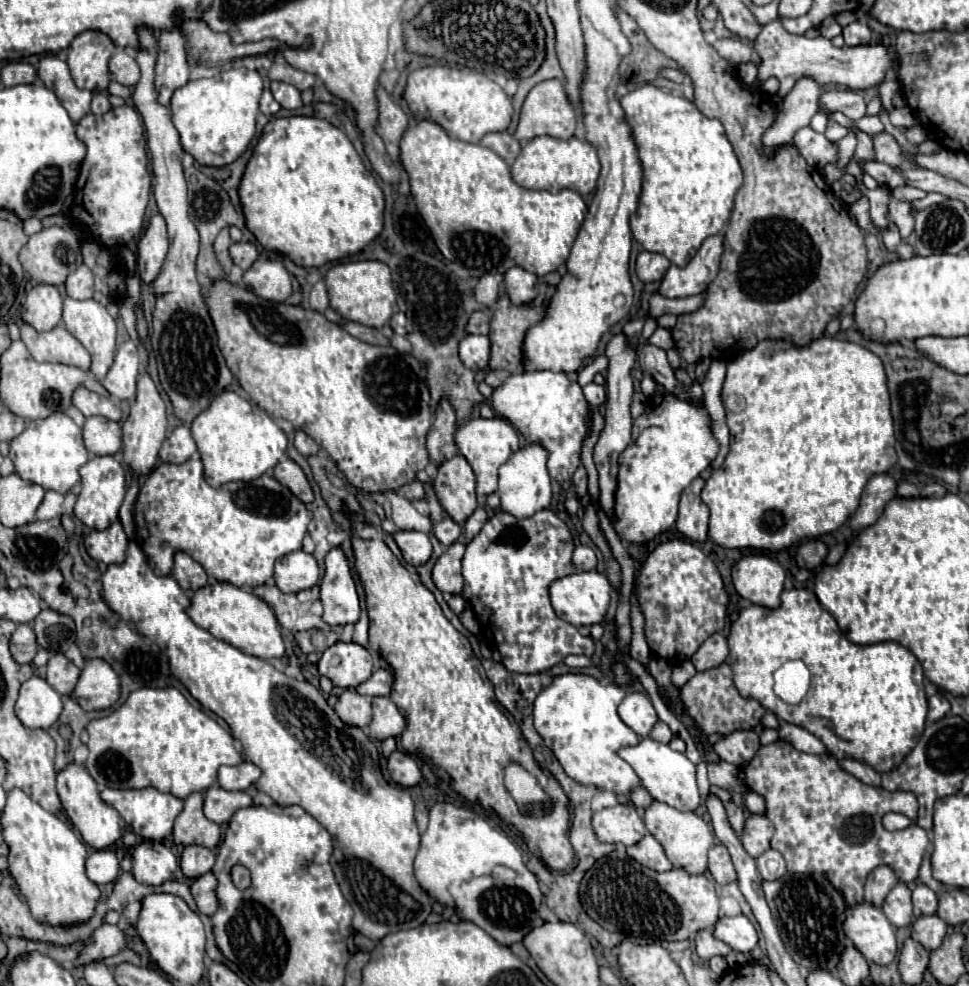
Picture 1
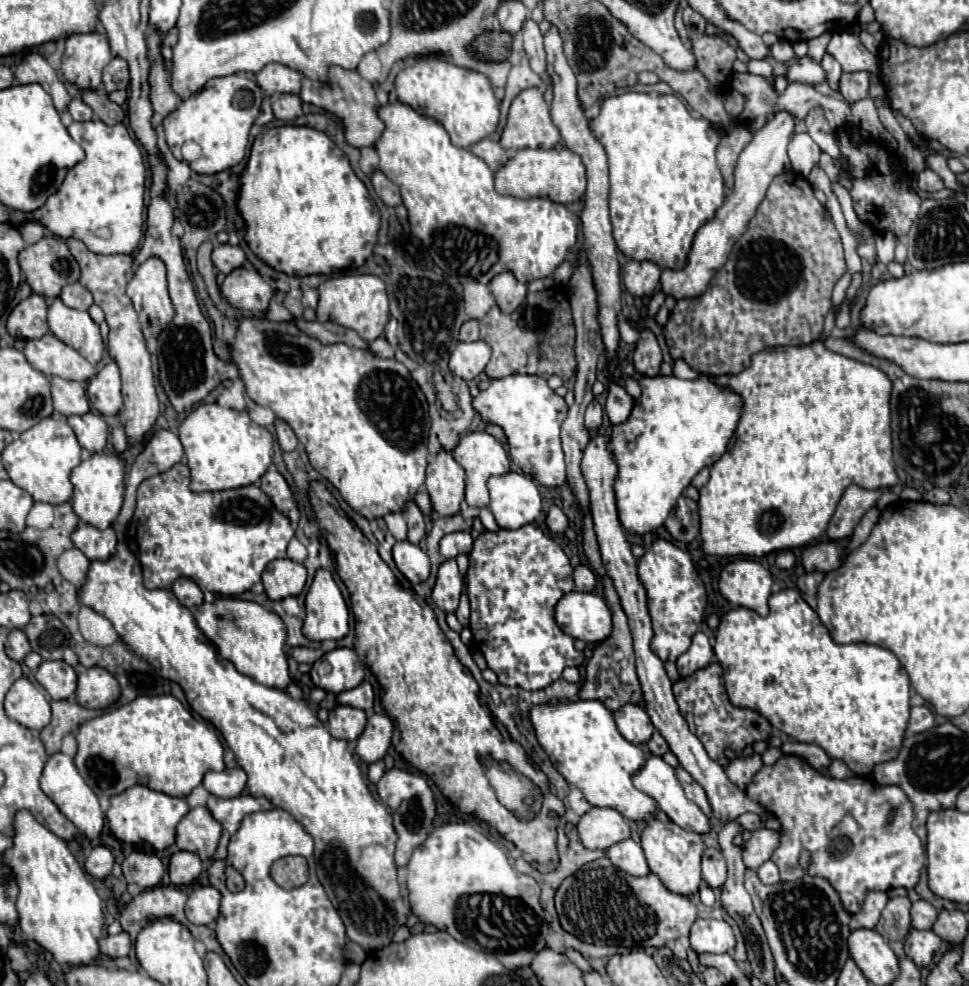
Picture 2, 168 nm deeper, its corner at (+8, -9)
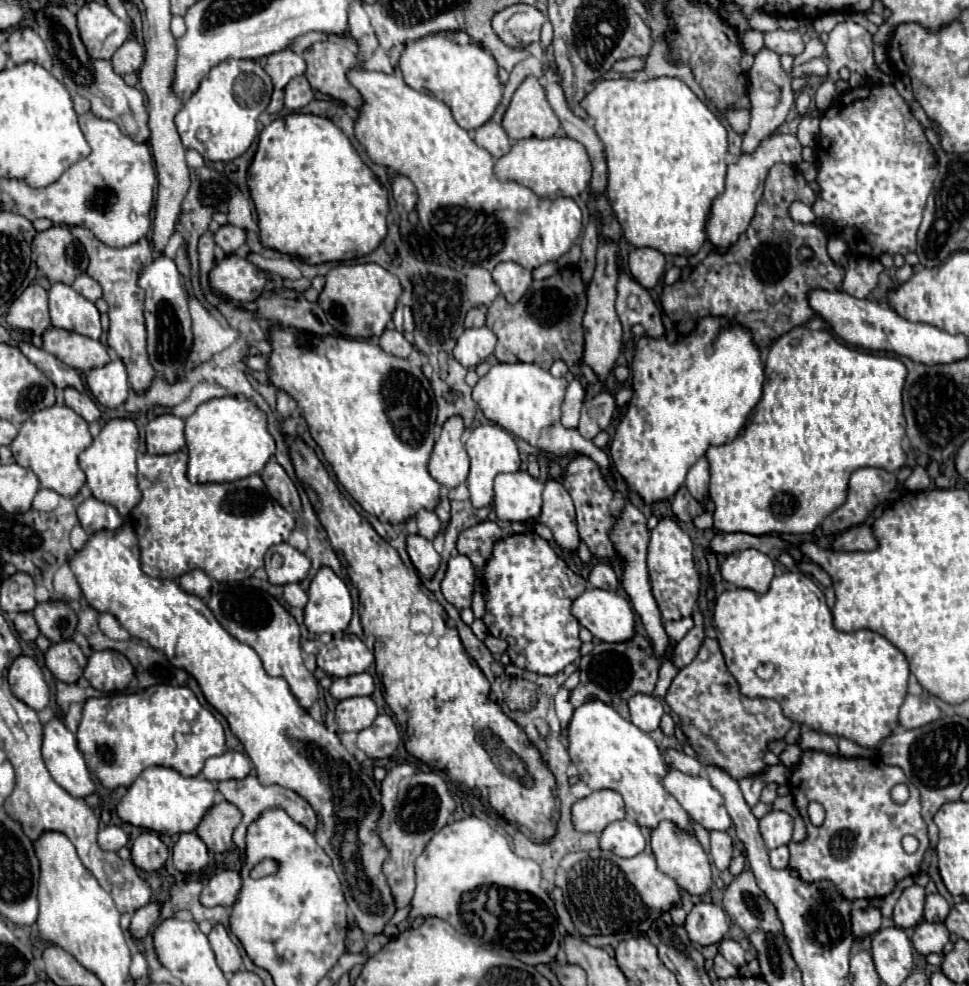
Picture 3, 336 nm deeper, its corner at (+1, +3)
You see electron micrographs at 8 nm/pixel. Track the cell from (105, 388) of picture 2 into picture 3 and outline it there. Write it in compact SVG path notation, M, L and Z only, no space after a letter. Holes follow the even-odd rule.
M114 358L112 362L108 362L102 368L90 370L86 376L86 384L88 384L88 390L92 392L92 396L96 398L96 402L106 408L116 408L116 406L124 404L128 398L128 392L130 392L126 368L124 368L122 360L118 360L118 358Z

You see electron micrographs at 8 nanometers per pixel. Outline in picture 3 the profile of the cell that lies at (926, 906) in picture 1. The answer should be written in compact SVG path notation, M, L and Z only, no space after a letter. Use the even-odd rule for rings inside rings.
M940 894L926 896L926 908L924 908L926 922L944 922L948 912L950 912L950 904Z

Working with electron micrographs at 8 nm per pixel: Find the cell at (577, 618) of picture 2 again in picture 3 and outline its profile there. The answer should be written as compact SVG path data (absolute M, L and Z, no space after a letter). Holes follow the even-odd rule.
M588 588L572 604L572 614L602 642L626 642L634 636L634 608L616 592Z

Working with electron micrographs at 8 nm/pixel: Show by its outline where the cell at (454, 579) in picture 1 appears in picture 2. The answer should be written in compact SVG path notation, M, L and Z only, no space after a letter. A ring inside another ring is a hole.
M445 560L439 566L435 588L433 588L433 602L443 610L443 612L455 612L461 596L461 574L457 568L455 560Z

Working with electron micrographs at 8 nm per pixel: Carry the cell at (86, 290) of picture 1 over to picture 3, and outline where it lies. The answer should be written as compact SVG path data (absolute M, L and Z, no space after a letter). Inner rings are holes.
M80 274L80 276L74 280L72 288L74 288L78 294L82 294L86 300L90 300L90 302L96 302L96 300L102 296L100 284L98 284L96 280L92 280L88 274Z

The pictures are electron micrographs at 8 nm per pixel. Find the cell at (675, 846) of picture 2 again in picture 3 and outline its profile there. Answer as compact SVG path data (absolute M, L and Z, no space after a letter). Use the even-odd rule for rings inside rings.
M664 820L658 824L658 828L652 830L652 852L658 860L658 868L672 876L676 880L676 884L686 890L692 896L702 896L708 892L708 888L712 886L712 870L710 870L710 860L704 854L700 842L696 840L696 836L688 836L686 832L678 830L672 822Z

